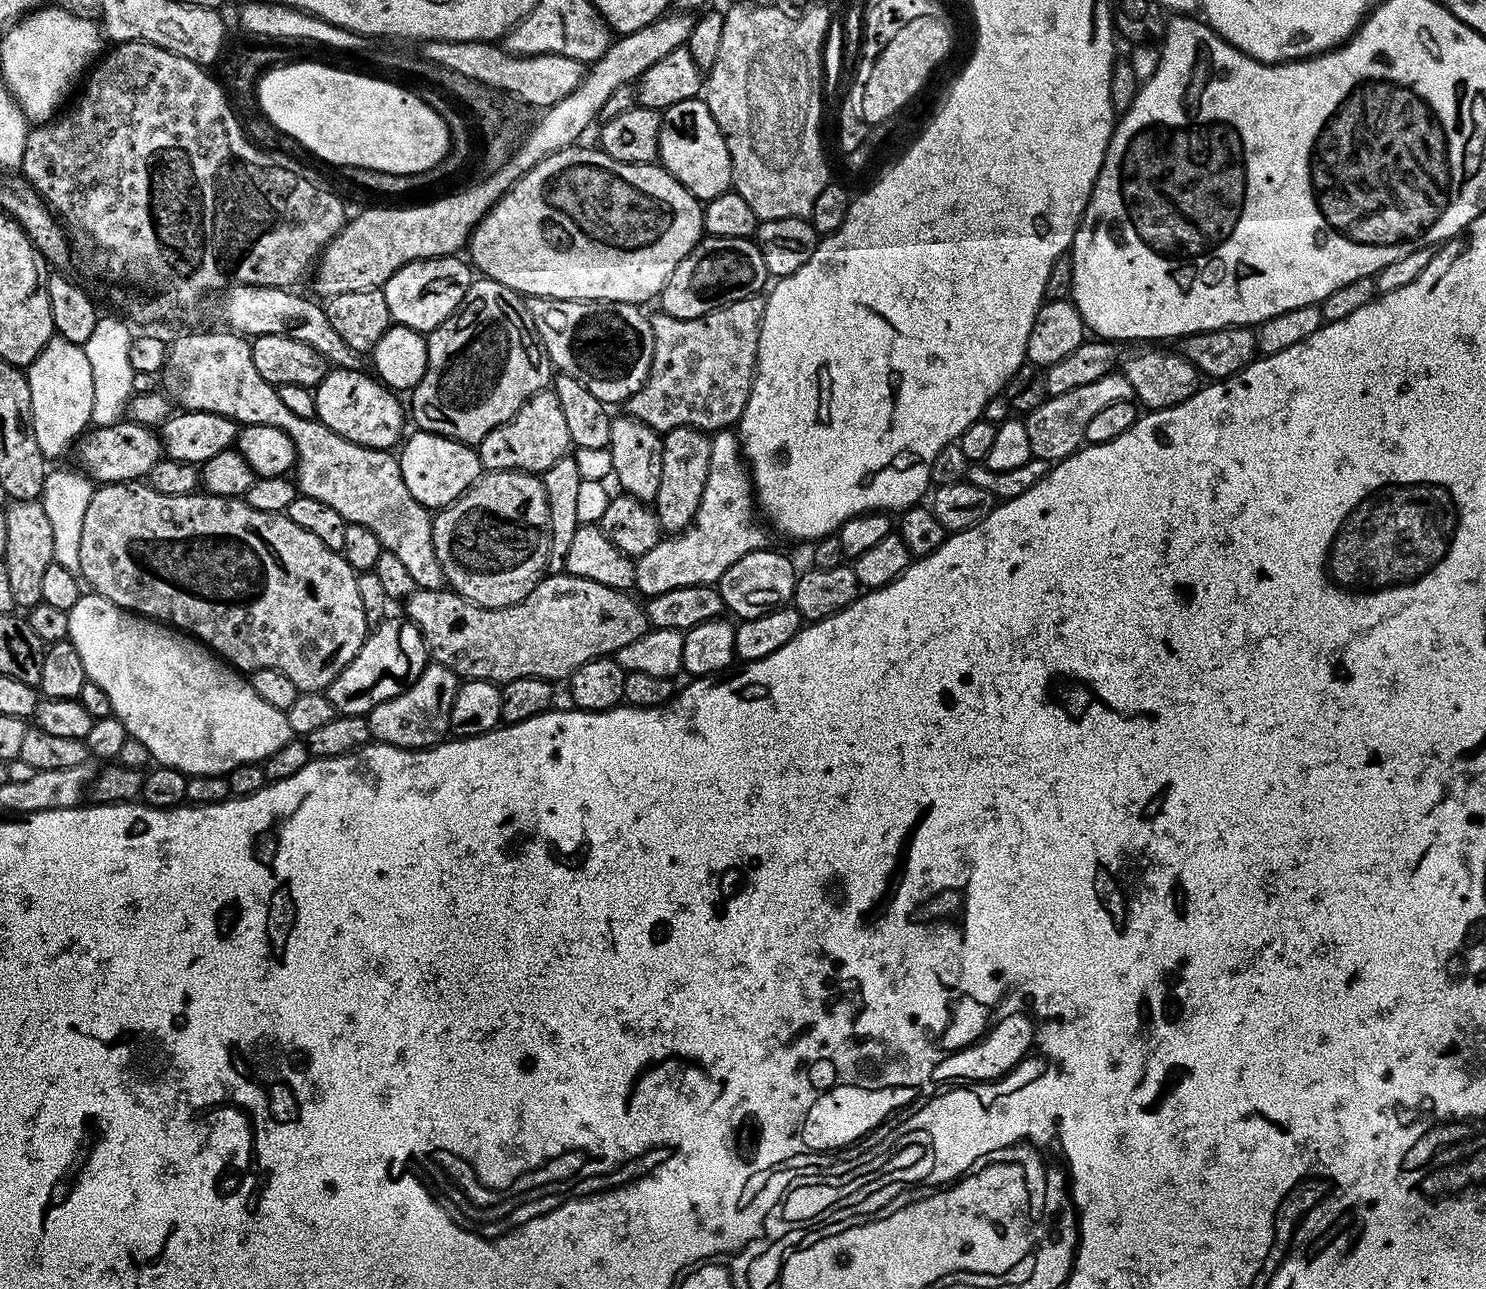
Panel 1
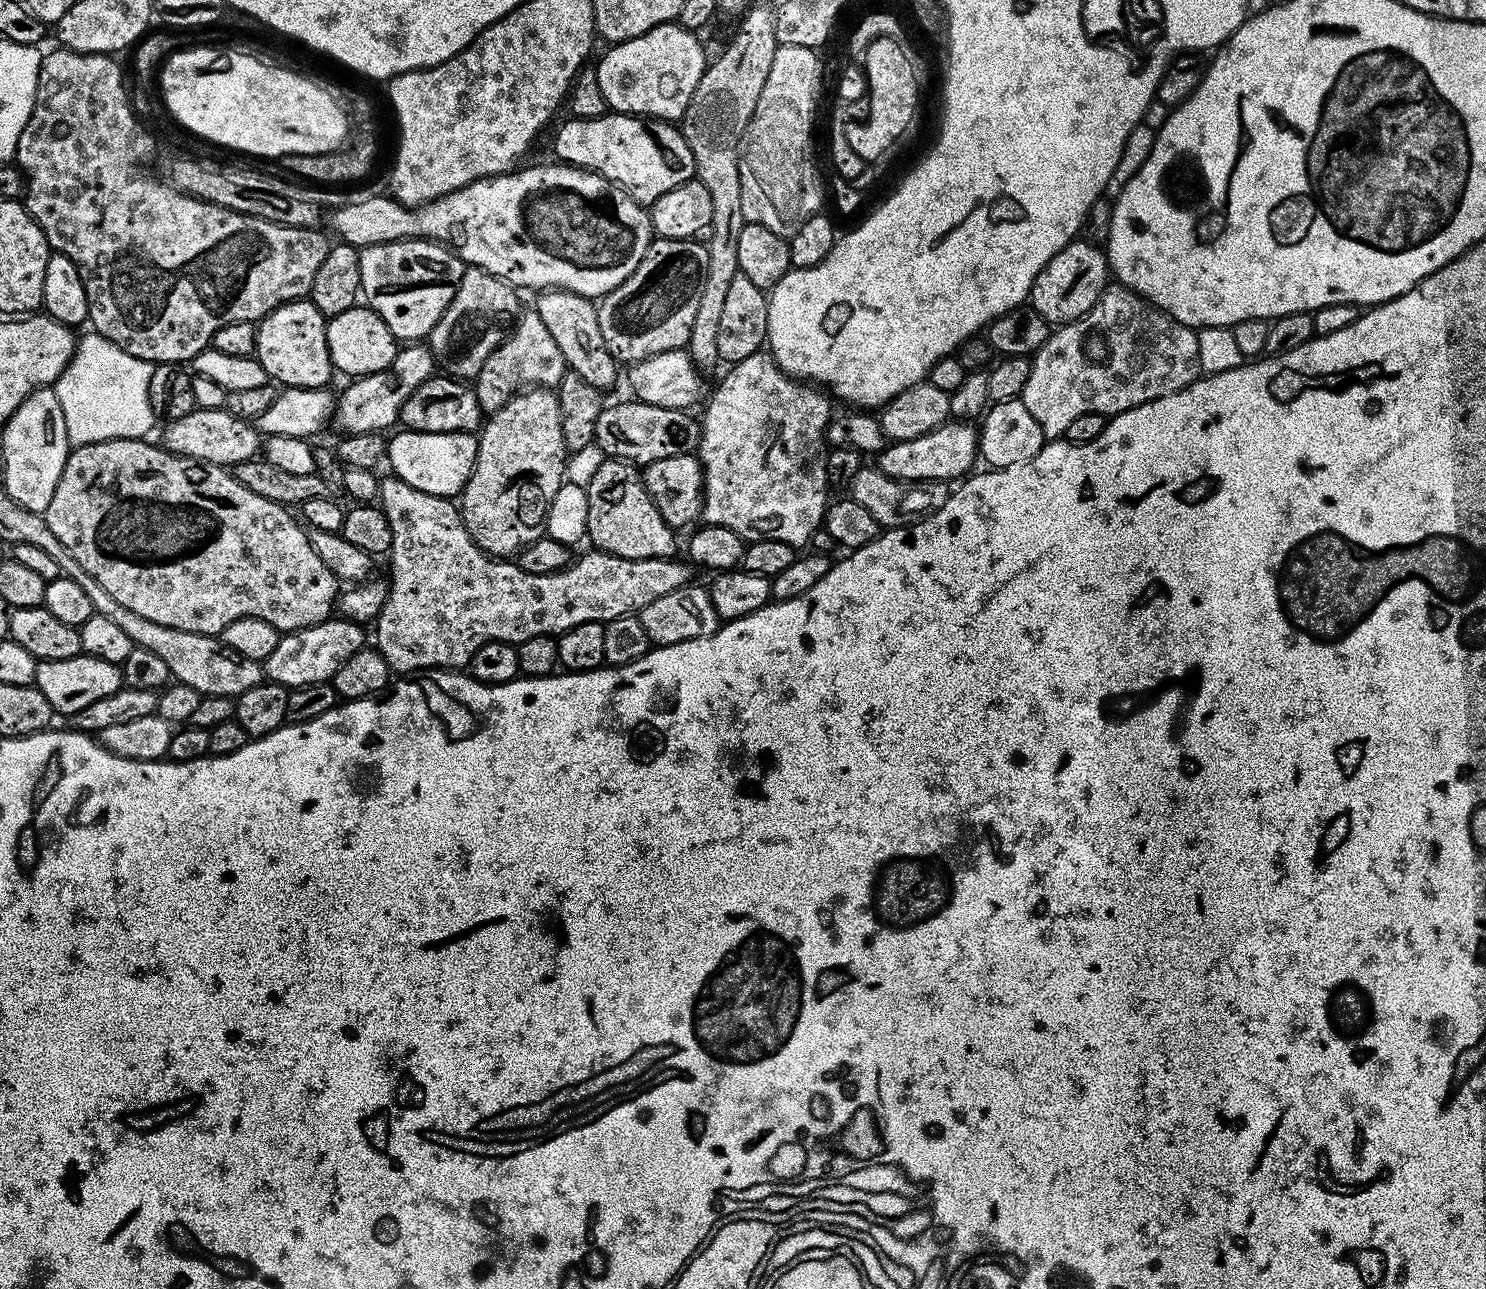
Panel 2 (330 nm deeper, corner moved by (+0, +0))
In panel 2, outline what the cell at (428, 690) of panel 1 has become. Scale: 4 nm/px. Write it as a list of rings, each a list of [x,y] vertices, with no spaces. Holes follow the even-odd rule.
[[[388,474],[388,477],[385,475],[381,479],[378,500],[384,509],[386,518],[390,522],[390,534],[392,535],[392,551],[390,553],[390,559],[392,559],[392,576],[390,575],[386,602],[374,621],[374,627],[376,627],[374,646],[382,654],[382,658],[386,658],[389,669],[396,674],[415,674],[417,672],[426,672],[429,668],[464,670],[467,669],[470,658],[474,658],[474,654],[479,648],[486,646],[486,642],[501,640],[507,644],[518,645],[526,642],[526,638],[534,638],[535,636],[559,637],[560,633],[570,630],[574,626],[582,626],[582,622],[598,622],[599,624],[604,624],[619,616],[639,614],[643,608],[650,606],[650,602],[655,602],[657,598],[662,598],[666,594],[674,594],[674,590],[678,590],[679,588],[688,587],[690,581],[693,579],[693,569],[683,559],[680,561],[680,558],[670,560],[666,558],[618,558],[614,554],[606,554],[605,552],[595,550],[588,550],[585,556],[580,556],[577,560],[575,557],[562,572],[526,574],[526,570],[522,570],[519,563],[509,562],[504,558],[493,558],[481,550],[472,541],[472,535],[466,530],[464,518],[460,514],[459,507],[449,497],[426,494],[426,490],[418,490],[414,486],[407,484],[405,480],[400,479],[399,476]]]

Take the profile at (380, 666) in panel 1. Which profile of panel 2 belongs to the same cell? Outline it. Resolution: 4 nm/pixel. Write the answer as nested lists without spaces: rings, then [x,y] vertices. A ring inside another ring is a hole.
[[[329,618],[297,632],[285,632],[278,647],[270,653],[270,658],[262,661],[263,675],[289,690],[311,684],[327,684],[338,670],[342,670],[343,664],[350,662],[350,658],[365,647],[364,632],[360,628],[363,627],[355,620]]]

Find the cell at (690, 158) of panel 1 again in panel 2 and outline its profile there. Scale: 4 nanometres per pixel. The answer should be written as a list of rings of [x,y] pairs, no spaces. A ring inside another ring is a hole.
[[[605,114],[593,120],[568,118],[556,132],[555,159],[602,174],[645,206],[696,174],[694,154],[690,154],[683,131],[675,123],[627,114]]]

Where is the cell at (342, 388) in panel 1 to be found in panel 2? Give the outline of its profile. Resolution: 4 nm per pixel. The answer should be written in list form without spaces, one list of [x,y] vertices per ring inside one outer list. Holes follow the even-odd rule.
[[[311,299],[292,300],[289,304],[278,306],[270,315],[256,324],[255,359],[259,360],[268,377],[284,388],[325,387],[329,383],[327,380],[334,376],[330,350],[326,342],[327,329],[326,317],[318,310],[318,306],[312,304]]]

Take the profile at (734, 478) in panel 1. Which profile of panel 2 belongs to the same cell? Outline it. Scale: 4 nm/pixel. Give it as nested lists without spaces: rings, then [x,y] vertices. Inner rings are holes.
[[[761,350],[750,354],[750,358],[742,358],[742,362],[731,365],[727,369],[729,372],[720,380],[720,385],[712,392],[712,397],[703,405],[704,416],[700,425],[700,447],[698,455],[700,464],[704,467],[704,505],[700,511],[704,524],[713,524],[714,526],[726,526],[726,530],[734,530],[745,540],[777,540],[786,542],[792,548],[800,550],[809,543],[811,536],[824,523],[824,513],[828,510],[830,495],[828,496],[828,487],[830,481],[826,474],[826,462],[828,461],[829,449],[826,447],[826,433],[830,421],[833,419],[832,404],[834,400],[827,391],[813,386],[808,382],[797,382],[793,377],[785,374],[776,364],[771,351]]]

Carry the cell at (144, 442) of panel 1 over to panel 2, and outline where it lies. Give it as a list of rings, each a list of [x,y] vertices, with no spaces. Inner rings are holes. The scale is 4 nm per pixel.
[[[227,407],[214,410],[197,408],[195,412],[186,414],[186,418],[167,421],[163,428],[162,444],[168,451],[211,464],[231,466],[238,462],[255,460],[262,452],[262,437],[255,423],[234,418],[234,414],[230,414]]]

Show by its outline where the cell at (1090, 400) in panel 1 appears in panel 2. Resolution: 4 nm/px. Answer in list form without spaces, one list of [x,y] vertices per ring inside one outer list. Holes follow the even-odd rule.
[[[1119,282],[1109,283],[1085,316],[1059,325],[1031,361],[1030,378],[1026,378],[1026,386],[1018,398],[1030,410],[1034,422],[1042,426],[1048,442],[1061,439],[1070,422],[1082,414],[1097,412],[1111,418],[1166,394],[1174,394],[1201,375],[1197,333]]]

